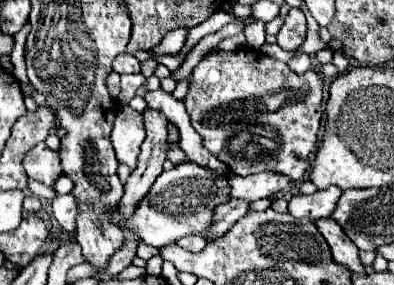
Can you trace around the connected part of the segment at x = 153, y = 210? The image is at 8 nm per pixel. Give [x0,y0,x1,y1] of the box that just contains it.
[113,163,227,247]

